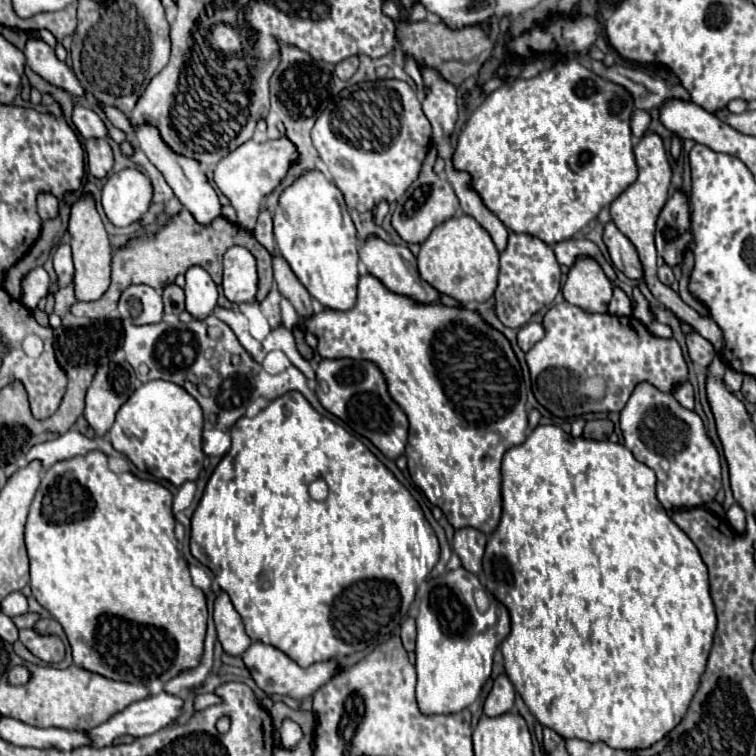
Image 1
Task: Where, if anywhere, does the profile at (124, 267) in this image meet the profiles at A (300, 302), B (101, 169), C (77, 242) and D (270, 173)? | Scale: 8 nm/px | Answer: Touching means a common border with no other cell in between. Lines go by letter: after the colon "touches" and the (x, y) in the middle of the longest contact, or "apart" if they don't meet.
A: touches (272, 270)
B: apart
C: touches (106, 288)
D: touches (243, 228)

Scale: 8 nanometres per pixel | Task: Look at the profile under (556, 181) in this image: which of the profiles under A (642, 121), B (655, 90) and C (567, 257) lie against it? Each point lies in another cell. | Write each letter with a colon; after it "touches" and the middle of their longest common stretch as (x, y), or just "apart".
A: touches (630, 125)
B: touches (613, 82)
C: touches (565, 239)

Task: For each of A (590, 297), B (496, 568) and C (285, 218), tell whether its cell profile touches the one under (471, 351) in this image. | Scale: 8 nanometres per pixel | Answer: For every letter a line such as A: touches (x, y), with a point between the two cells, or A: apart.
A: apart
B: touches (500, 480)
C: touches (354, 300)

